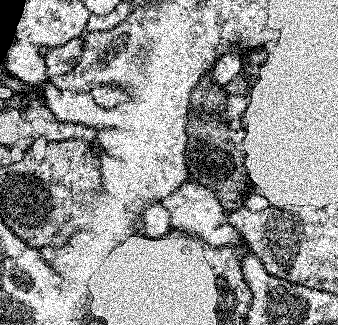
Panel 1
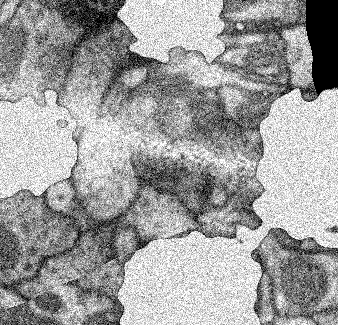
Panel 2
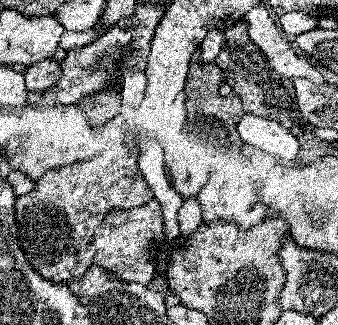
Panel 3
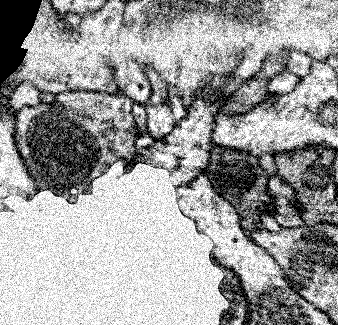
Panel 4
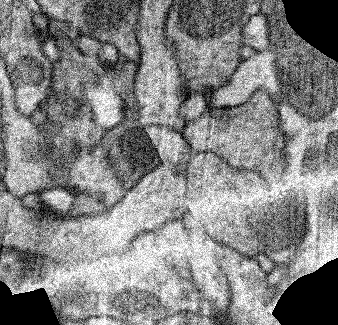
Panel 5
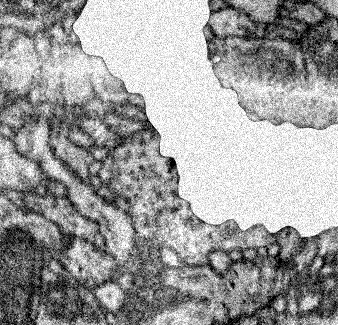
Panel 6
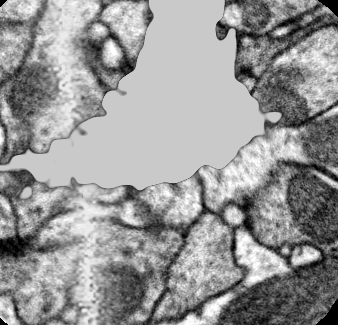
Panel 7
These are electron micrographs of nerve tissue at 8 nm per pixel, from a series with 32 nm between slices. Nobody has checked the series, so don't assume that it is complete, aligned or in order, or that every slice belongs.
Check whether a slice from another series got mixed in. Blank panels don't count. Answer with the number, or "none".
6

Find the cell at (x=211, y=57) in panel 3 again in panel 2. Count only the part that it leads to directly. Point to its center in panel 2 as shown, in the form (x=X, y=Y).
(x=130, y=78)

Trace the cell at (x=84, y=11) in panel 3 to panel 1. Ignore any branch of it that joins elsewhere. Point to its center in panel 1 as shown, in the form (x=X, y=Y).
(x=99, y=1)

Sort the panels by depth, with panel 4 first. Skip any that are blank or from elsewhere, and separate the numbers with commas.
4, 7, 5, 2, 1, 3

